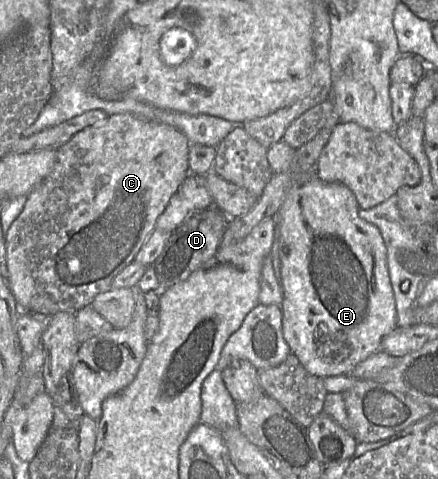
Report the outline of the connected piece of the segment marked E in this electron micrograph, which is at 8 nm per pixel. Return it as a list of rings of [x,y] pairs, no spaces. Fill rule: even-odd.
[[[315,168],[313,176],[304,176],[293,181],[275,216],[279,228],[281,286],[283,289],[283,302],[281,304],[283,337],[289,345],[291,353],[298,358],[303,367],[310,374],[321,378],[350,375],[356,365],[380,350],[384,337],[397,327],[396,305],[389,278],[384,240],[380,230],[375,225],[359,216],[359,210],[356,197],[347,186],[342,183],[322,181],[316,175]]]

